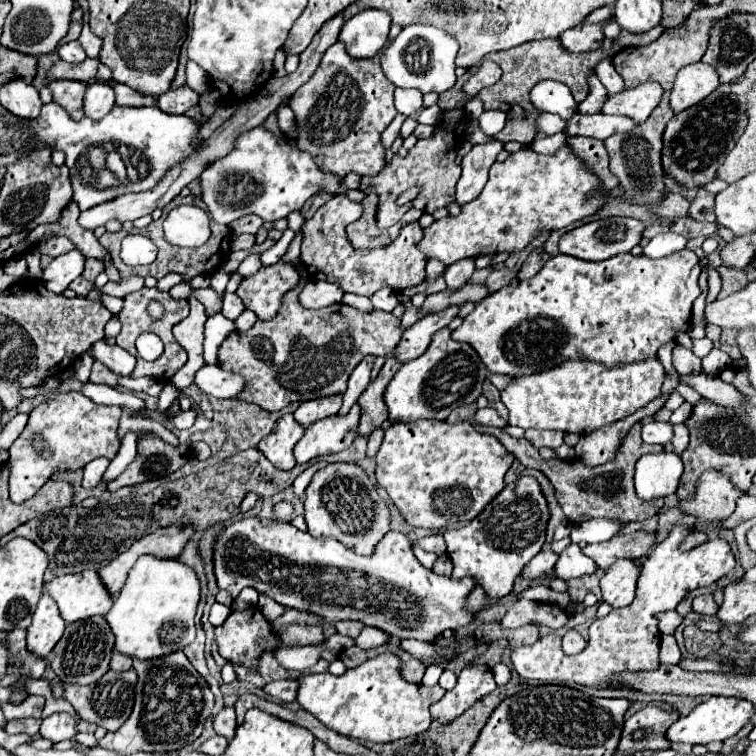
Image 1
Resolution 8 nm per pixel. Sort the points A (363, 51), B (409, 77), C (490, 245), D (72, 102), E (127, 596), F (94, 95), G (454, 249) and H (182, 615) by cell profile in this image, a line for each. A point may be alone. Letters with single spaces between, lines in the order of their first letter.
A
B
C G
D
E H
F

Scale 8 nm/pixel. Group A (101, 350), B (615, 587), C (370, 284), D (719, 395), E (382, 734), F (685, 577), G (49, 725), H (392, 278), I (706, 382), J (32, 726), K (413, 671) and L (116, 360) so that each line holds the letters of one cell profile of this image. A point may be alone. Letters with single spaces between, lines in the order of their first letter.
A L
B
C H
D I
E
F
G
J
K

